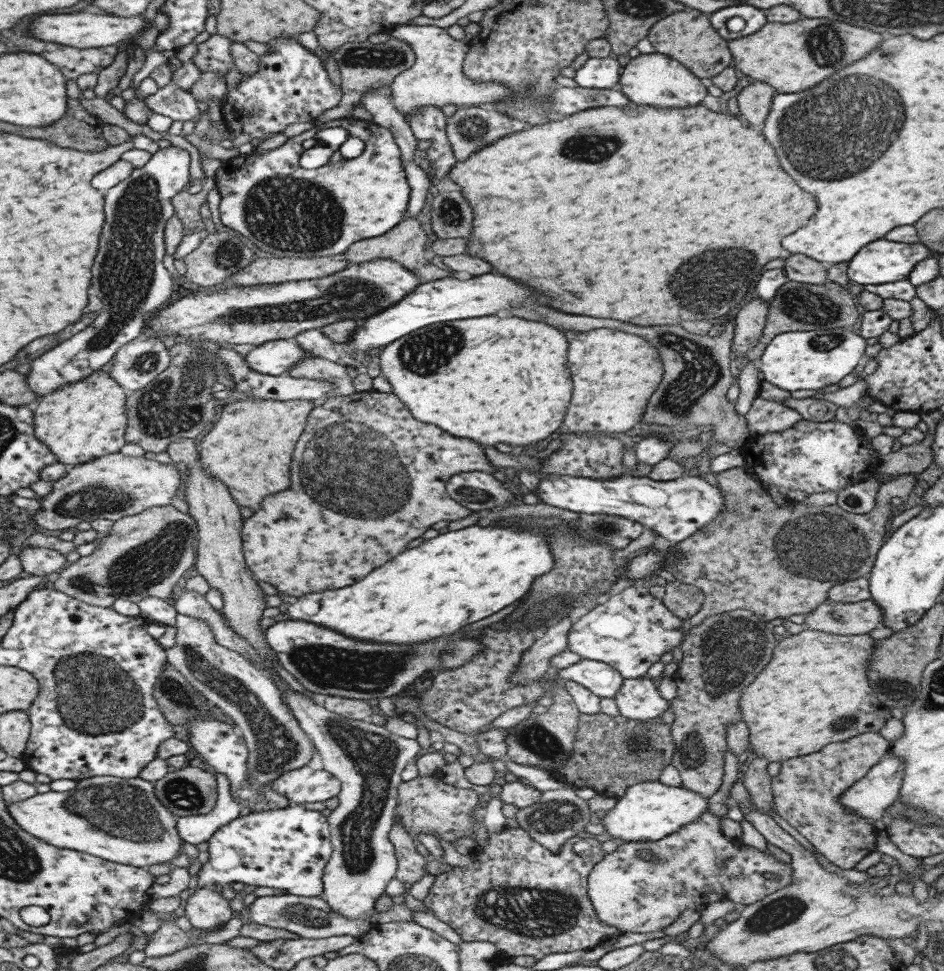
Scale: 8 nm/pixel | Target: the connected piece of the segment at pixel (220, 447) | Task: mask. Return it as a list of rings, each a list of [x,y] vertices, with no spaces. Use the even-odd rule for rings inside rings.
[[[253,398],[223,402],[217,422],[199,442],[201,468],[227,486],[238,506],[247,506],[253,512],[265,496],[283,492],[289,484],[289,460],[314,405],[310,400]]]

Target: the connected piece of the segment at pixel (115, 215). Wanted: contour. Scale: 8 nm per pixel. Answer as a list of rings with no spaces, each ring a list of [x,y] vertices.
[[[160,147],[158,151],[149,156],[149,160],[143,167],[132,169],[131,174],[119,184],[108,188],[105,194],[105,222],[103,230],[99,234],[99,248],[95,262],[91,266],[91,292],[101,298],[103,306],[96,319],[87,328],[52,348],[43,356],[37,357],[30,364],[30,373],[26,375],[26,381],[33,392],[43,397],[56,392],[62,386],[73,384],[77,380],[83,380],[112,360],[115,351],[136,339],[147,328],[146,320],[151,313],[163,308],[169,298],[172,289],[172,276],[161,264],[165,254],[164,226],[166,220],[175,214],[171,207],[170,198],[179,191],[184,190],[191,182],[189,171],[189,154],[184,149],[174,147]]]

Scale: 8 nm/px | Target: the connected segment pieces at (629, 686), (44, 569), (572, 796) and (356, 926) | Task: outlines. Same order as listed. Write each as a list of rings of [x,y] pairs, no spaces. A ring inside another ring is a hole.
[[[647,676],[622,681],[612,698],[618,714],[638,721],[659,720],[669,701],[659,695],[656,681]]]
[[[32,548],[19,553],[24,566],[24,572],[35,576],[44,576],[61,570],[67,564],[67,556],[51,548]]]
[[[569,787],[544,790],[540,791],[539,798],[533,804],[518,808],[513,818],[519,828],[527,832],[535,842],[538,842],[543,848],[555,852],[568,838],[583,832],[583,827],[589,824],[589,816],[593,812],[589,813],[585,801]]]
[[[285,893],[279,894],[279,896],[256,897],[254,902],[248,906],[246,917],[250,919],[251,923],[287,930],[303,939],[325,939],[335,936],[356,938],[369,932],[370,928],[367,919],[347,920],[347,918],[335,914],[335,911],[329,909],[320,897],[296,898]]]

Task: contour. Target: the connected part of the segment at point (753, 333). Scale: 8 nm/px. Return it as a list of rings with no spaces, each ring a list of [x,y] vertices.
[[[759,297],[752,298],[741,307],[734,318],[732,351],[741,357],[747,349],[755,346],[760,337],[768,313],[768,304]]]

